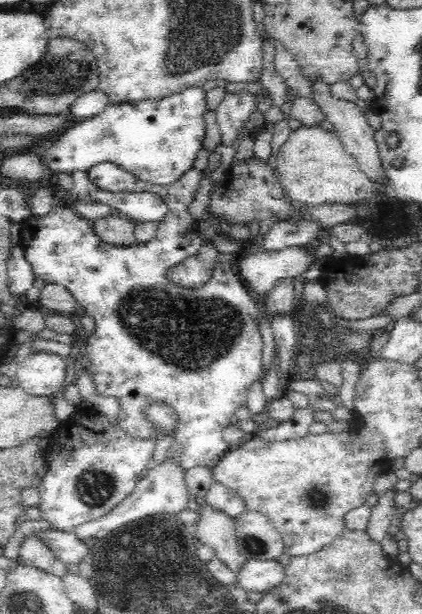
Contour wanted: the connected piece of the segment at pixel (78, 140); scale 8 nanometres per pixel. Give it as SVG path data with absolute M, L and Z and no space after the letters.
M194 86L157 99L108 102L97 116L85 120L74 119L69 125L41 137L39 160L43 167L53 173L57 171L71 175L71 193L75 199L101 203L113 209L119 207L123 211L123 195L113 195L96 187L89 180L89 169L98 163L116 163L137 179L158 188L175 185L189 169L198 166L196 159L208 129L205 124L205 113L208 113L205 100L205 89Z

